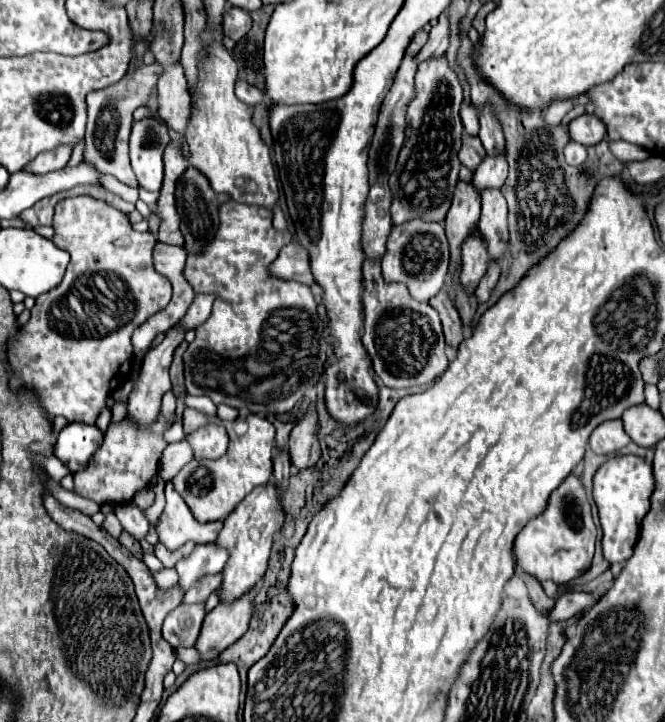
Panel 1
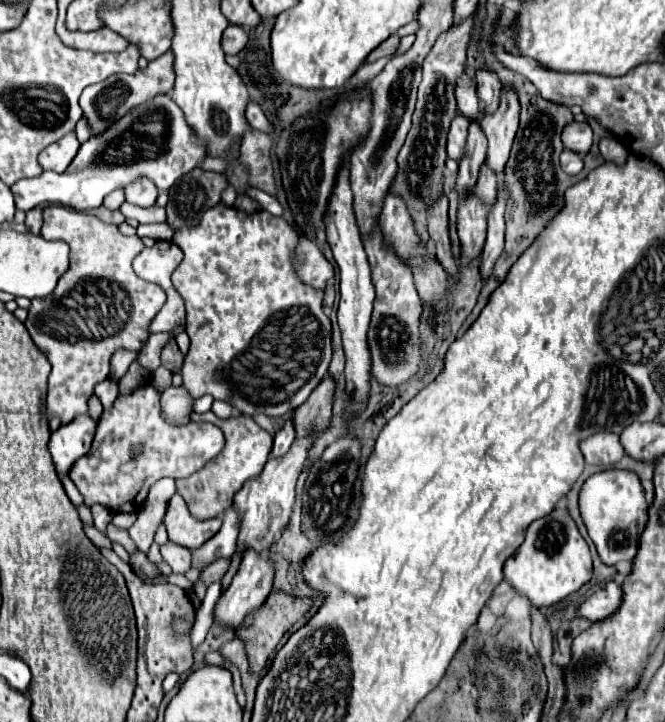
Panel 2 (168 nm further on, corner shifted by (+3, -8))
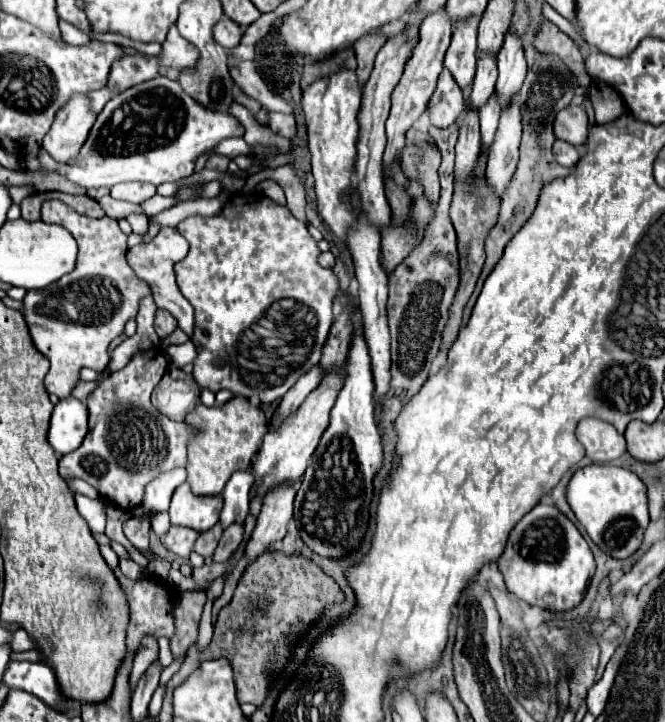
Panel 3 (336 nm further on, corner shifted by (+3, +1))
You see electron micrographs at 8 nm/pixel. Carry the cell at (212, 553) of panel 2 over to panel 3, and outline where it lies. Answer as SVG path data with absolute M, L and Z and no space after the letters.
M234 472L224 486L224 508L220 514L220 524L226 528L232 522L244 522L248 514L248 492L252 488L252 472Z

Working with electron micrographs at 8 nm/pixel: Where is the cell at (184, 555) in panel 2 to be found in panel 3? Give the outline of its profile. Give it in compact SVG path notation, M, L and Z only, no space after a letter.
M170 526L170 530L168 530L160 540L162 540L162 544L164 544L170 552L174 552L174 554L178 554L178 556L182 556L182 558L188 558L190 552L192 552L192 546L194 546L194 542L196 542L196 538L198 538L198 532L192 530L192 528Z

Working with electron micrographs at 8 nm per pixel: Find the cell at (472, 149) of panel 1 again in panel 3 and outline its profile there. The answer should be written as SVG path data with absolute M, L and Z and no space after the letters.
M444 68L444 72L440 74L436 92L432 94L426 114L430 118L430 122L438 128L446 128L450 126L464 110L464 96L460 86L452 80L452 74L448 72L448 68Z

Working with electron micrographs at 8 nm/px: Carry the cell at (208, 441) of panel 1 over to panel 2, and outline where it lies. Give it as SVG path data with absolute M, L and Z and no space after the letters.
M146 383L146 385L138 387L132 395L118 395L112 411L104 413L98 421L96 437L94 437L90 453L74 463L68 477L74 481L74 485L82 493L84 503L88 507L92 507L94 503L100 503L114 513L122 513L122 511L136 513L142 509L148 489L158 479L188 477L190 473L202 469L208 461L212 461L222 449L224 449L224 435L212 423L188 423L188 425L180 425L180 427L166 423L160 413L160 395L154 391L154 387L150 383Z

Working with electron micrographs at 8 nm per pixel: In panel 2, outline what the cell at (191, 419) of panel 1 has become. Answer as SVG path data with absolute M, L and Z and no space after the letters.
M208 411L202 415L192 413L190 419L192 421L210 421L214 425L218 425L226 437L226 447L216 459L212 459L208 465L204 465L204 469L192 473L190 477L176 481L176 491L186 501L188 511L192 513L192 517L202 521L202 519L212 519L212 517L222 515L232 505L234 493L240 491L246 481L250 481L262 473L262 469L268 461L268 453L272 449L272 435L266 433L260 425L256 425L256 421L248 415L218 419L212 411Z

